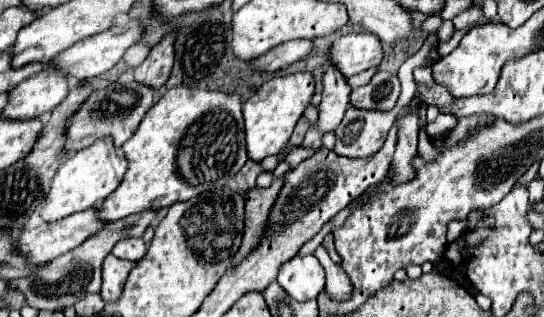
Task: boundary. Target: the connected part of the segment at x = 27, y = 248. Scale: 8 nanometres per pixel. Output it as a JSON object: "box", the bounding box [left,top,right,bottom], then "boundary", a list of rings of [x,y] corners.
{"box":[18,202,106,264],"boundary":[[[43,202],[36,207],[36,210],[34,210],[32,216],[25,224],[26,228],[22,230],[22,234],[18,238],[20,252],[26,254],[28,260],[34,262],[34,264],[50,262],[56,256],[62,256],[62,254],[70,252],[72,248],[78,248],[78,244],[82,244],[82,240],[88,240],[90,236],[94,236],[94,232],[98,232],[98,228],[104,228],[104,224],[106,224],[106,220],[98,220],[98,208],[90,208],[86,212],[78,212],[74,216],[66,216],[66,220],[58,220],[54,224],[46,224],[40,217],[42,208]]]}

